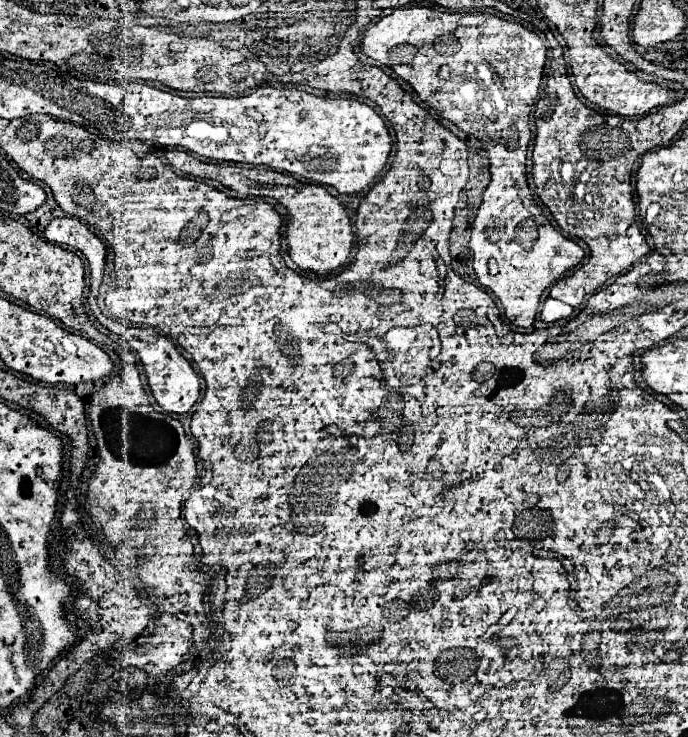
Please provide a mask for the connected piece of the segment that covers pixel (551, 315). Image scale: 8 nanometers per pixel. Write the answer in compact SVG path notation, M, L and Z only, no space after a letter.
M551 296L545 298L543 302L543 310L541 310L541 320L543 322L557 322L557 320L567 320L571 318L573 314L573 306L561 302L561 300L555 300Z

